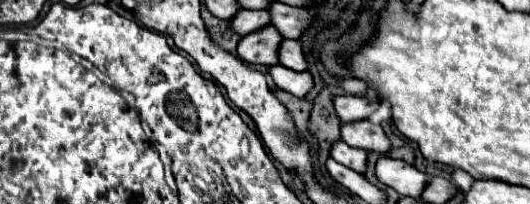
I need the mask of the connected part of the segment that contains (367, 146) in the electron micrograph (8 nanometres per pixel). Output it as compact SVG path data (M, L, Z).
M370 120L346 122L342 124L342 140L352 148L362 148L366 152L374 150L386 154L390 150L390 140L386 138L382 126L372 124Z

